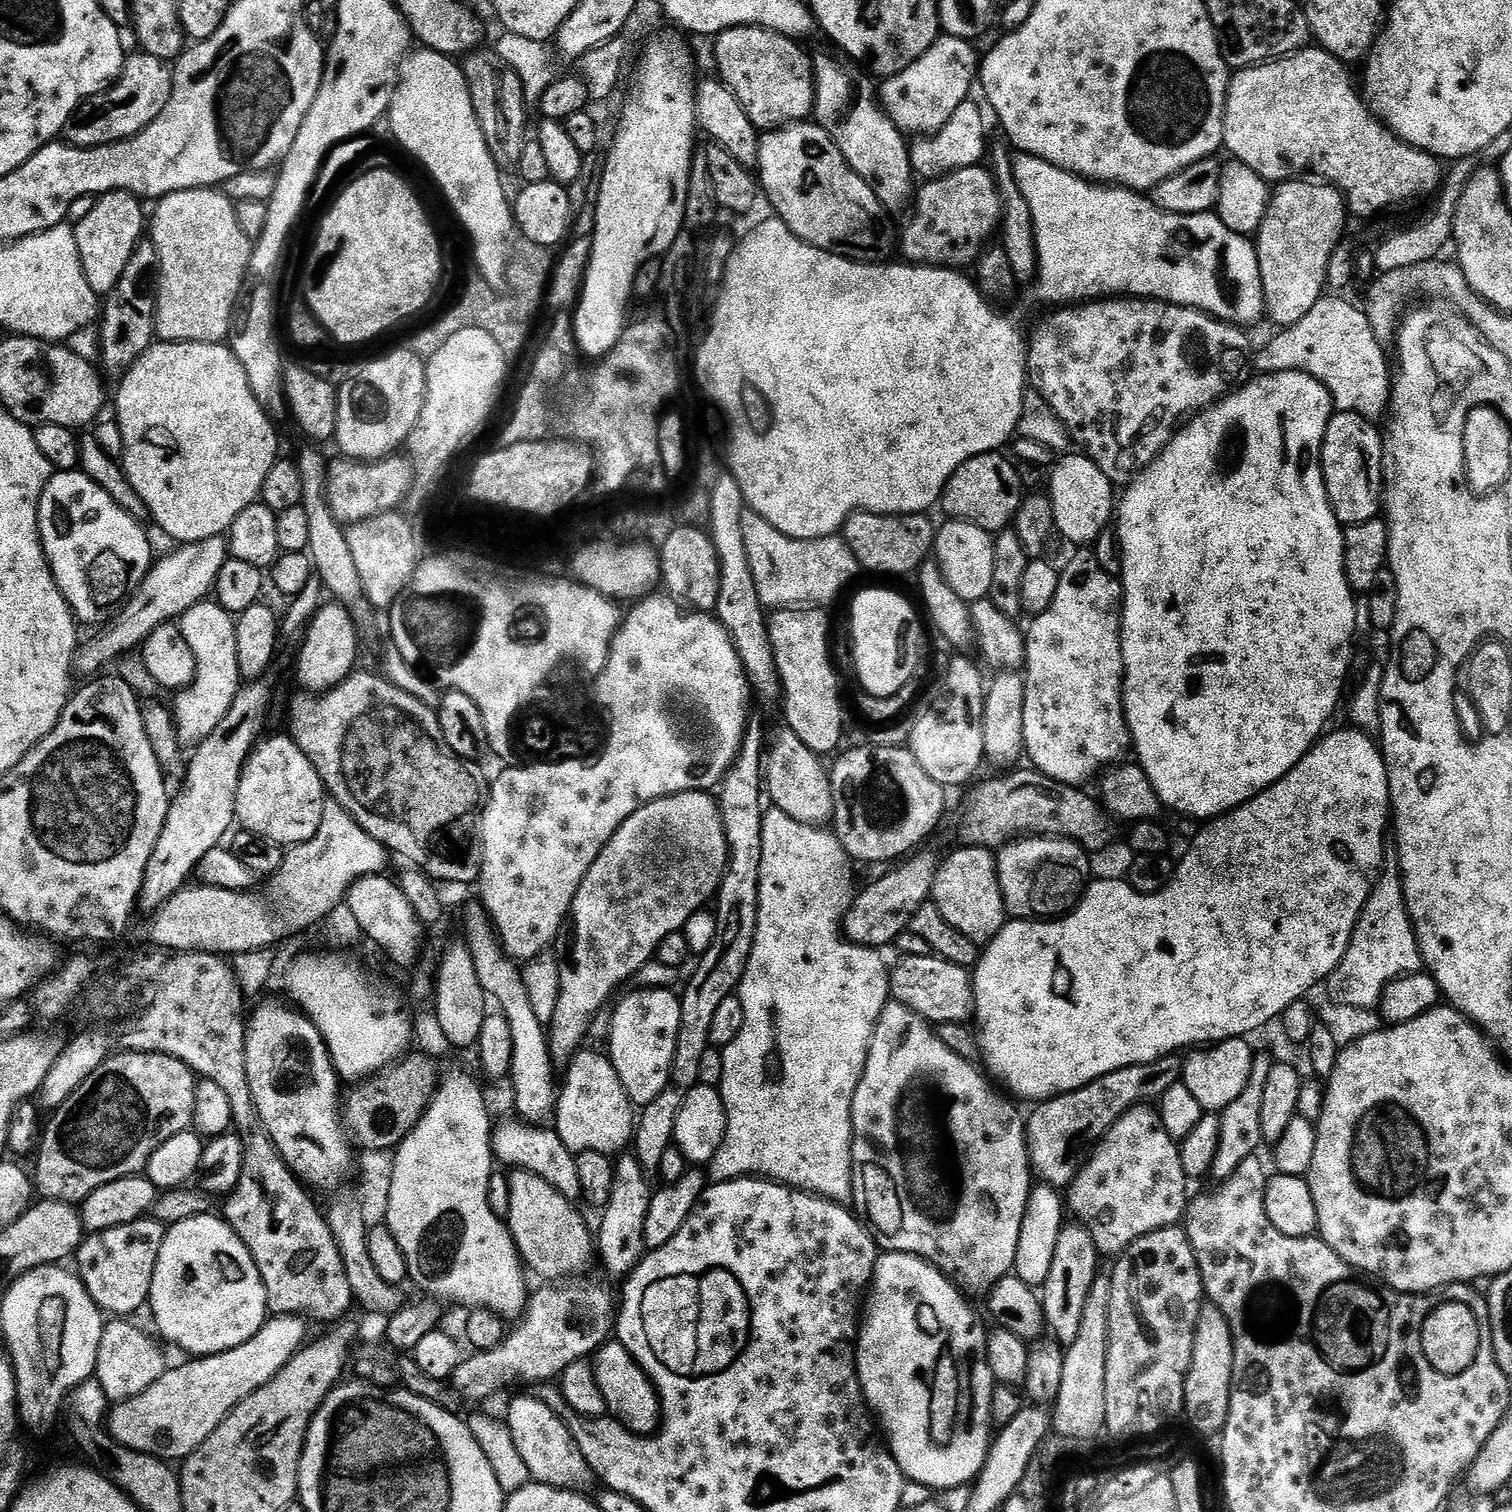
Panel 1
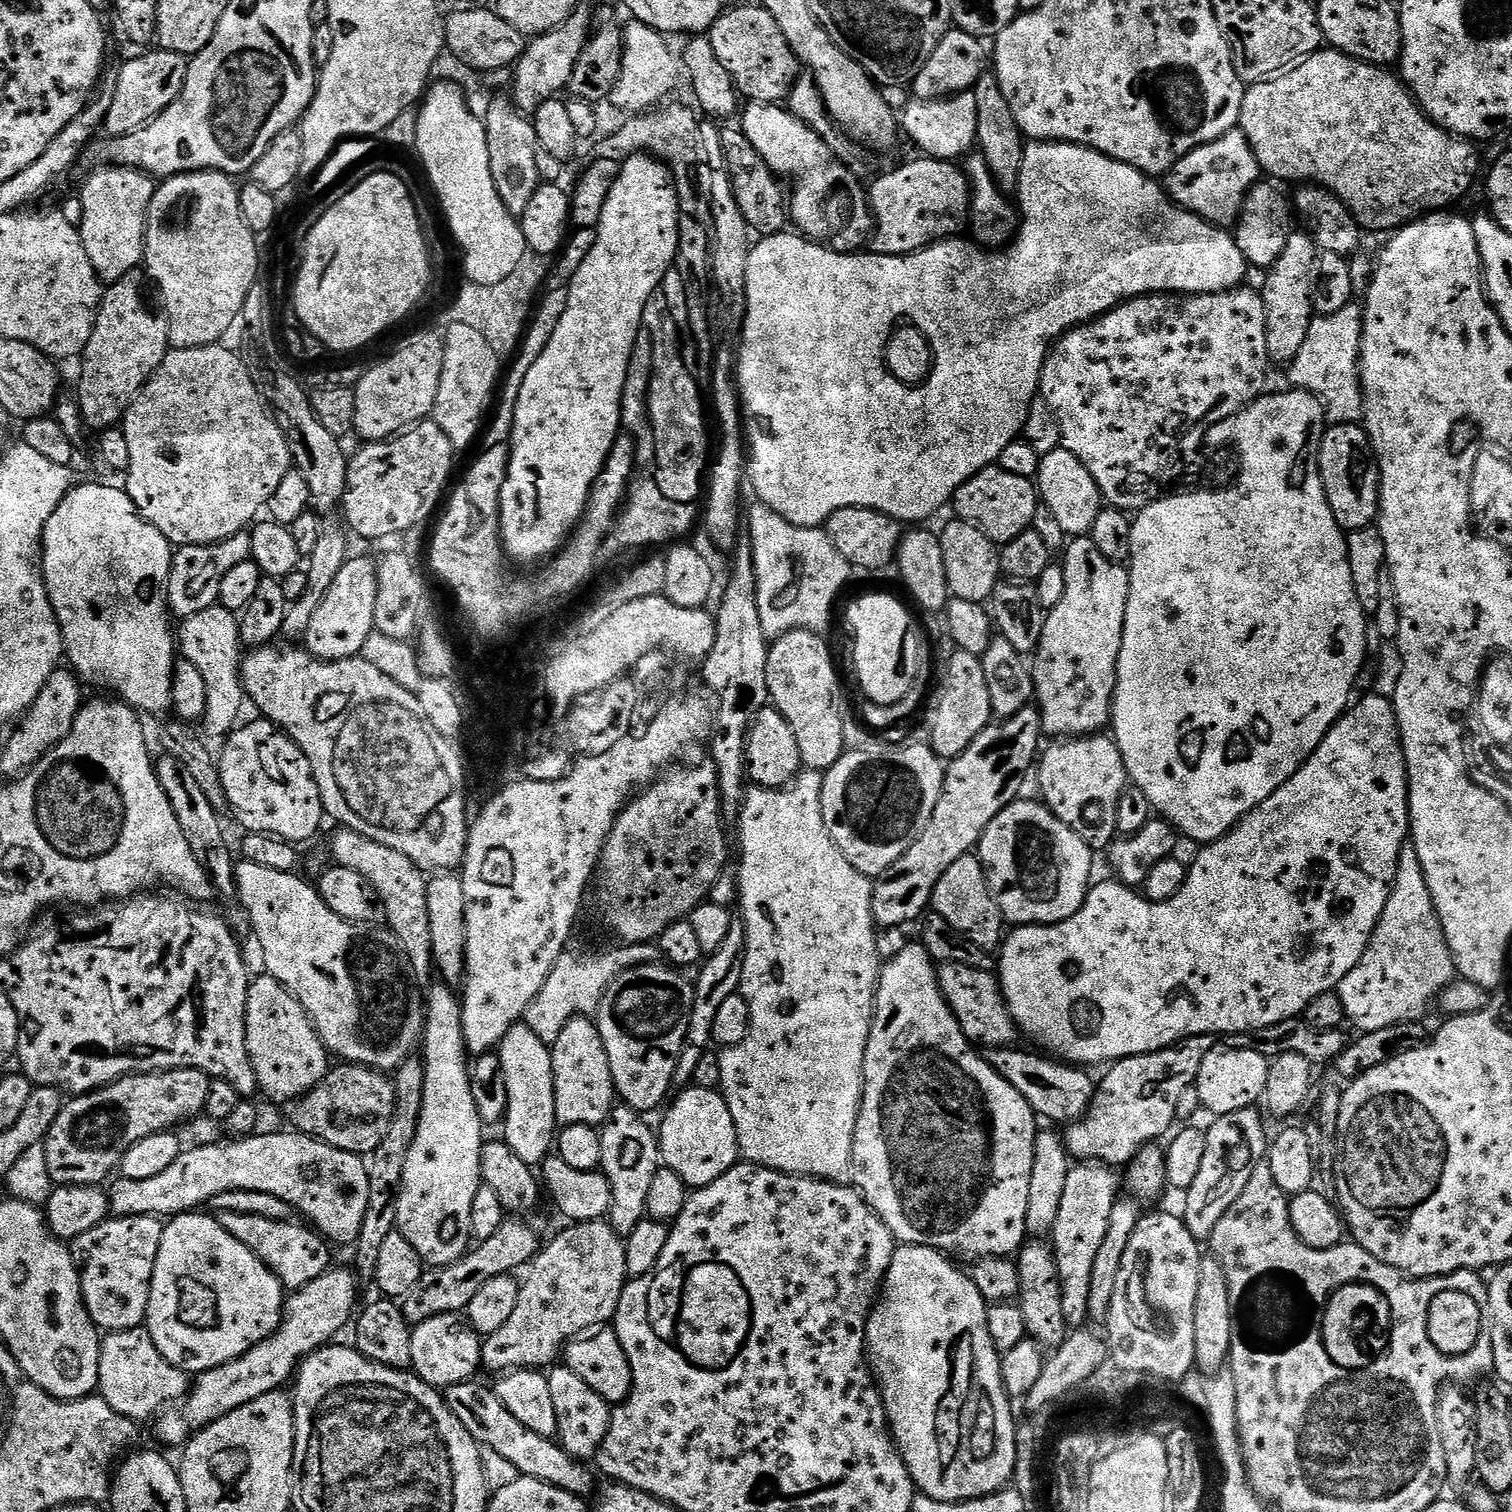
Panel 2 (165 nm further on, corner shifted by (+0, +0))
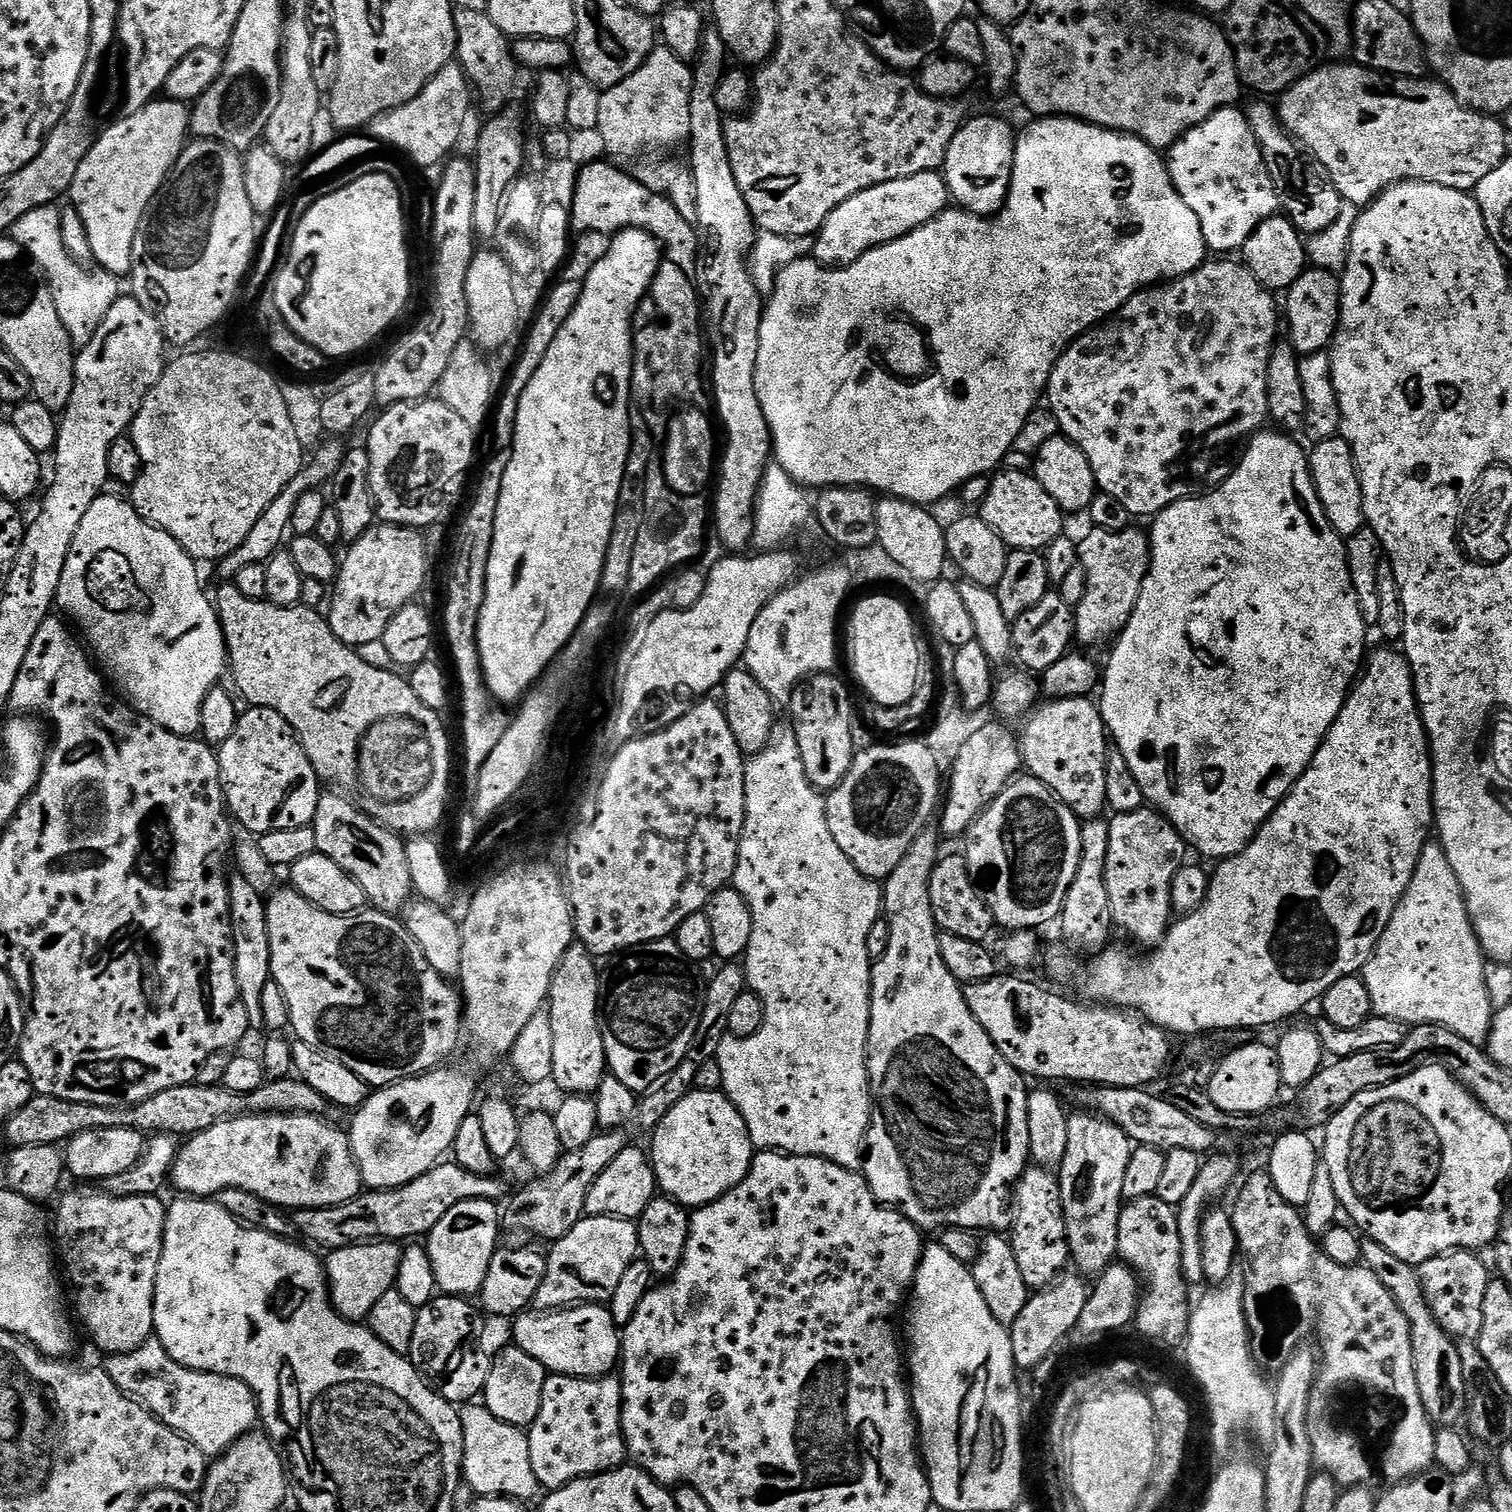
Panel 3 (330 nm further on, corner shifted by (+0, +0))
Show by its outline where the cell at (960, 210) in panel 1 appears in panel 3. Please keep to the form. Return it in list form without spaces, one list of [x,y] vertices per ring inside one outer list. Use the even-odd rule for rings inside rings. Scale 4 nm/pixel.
[[[939,171],[923,172],[922,174],[910,174],[910,178],[898,178],[894,182],[882,182],[878,186],[870,186],[842,202],[822,222],[820,231],[815,233],[811,255],[823,264],[825,268],[846,268],[848,265],[858,262],[872,248],[894,242],[914,230],[918,226],[926,226],[940,212],[949,207],[948,184]]]

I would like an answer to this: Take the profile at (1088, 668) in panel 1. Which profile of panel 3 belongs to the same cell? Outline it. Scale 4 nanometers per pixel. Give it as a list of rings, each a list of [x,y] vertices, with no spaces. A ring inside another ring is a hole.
[[[1129,526],[1126,530],[1117,532],[1092,528],[1085,534],[1084,541],[1079,541],[1079,567],[1086,570],[1086,594],[1082,594],[1082,602],[1078,602],[1074,609],[1074,640],[1077,645],[1100,644],[1108,639],[1111,641],[1130,622],[1132,611],[1140,597],[1142,582],[1148,573],[1148,563],[1152,560],[1149,533],[1136,527]]]

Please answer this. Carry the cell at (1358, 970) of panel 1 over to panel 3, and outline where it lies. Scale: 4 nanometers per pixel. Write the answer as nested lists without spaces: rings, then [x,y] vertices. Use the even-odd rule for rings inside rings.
[[[1429,842],[1418,858],[1418,866],[1414,866],[1414,878],[1410,878],[1406,894],[1402,894],[1372,957],[1362,969],[1366,990],[1370,990],[1372,1011],[1382,1018],[1394,1018],[1409,1026],[1440,1024],[1462,1038],[1483,1045],[1494,1015],[1486,986],[1485,963],[1486,957],[1476,937],[1454,866],[1450,866],[1450,858],[1446,858],[1439,842]]]

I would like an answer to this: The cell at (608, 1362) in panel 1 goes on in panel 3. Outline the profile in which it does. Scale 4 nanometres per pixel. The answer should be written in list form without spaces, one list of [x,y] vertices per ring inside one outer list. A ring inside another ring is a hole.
[[[578,1304],[554,1312],[525,1311],[515,1317],[512,1332],[516,1335],[515,1347],[520,1348],[530,1358],[542,1362],[549,1373],[557,1376],[607,1376],[612,1368],[622,1360],[622,1332],[614,1322],[611,1311],[599,1304]]]

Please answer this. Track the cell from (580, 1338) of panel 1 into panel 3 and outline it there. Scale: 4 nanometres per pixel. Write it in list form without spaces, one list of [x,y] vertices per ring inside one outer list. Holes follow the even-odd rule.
[[[584,1216],[548,1252],[548,1269],[534,1301],[537,1312],[554,1312],[578,1304],[611,1301],[618,1282],[640,1252],[640,1230],[637,1221],[617,1216]]]

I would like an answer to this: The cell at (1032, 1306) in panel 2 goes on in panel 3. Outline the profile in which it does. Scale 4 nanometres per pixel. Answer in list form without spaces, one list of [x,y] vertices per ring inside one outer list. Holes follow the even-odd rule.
[[[1029,1166],[1020,1176],[1014,1189],[1014,1219],[1010,1239],[1018,1271],[1029,1290],[1049,1288],[1069,1267],[1070,1253],[1060,1178],[1051,1167]]]

